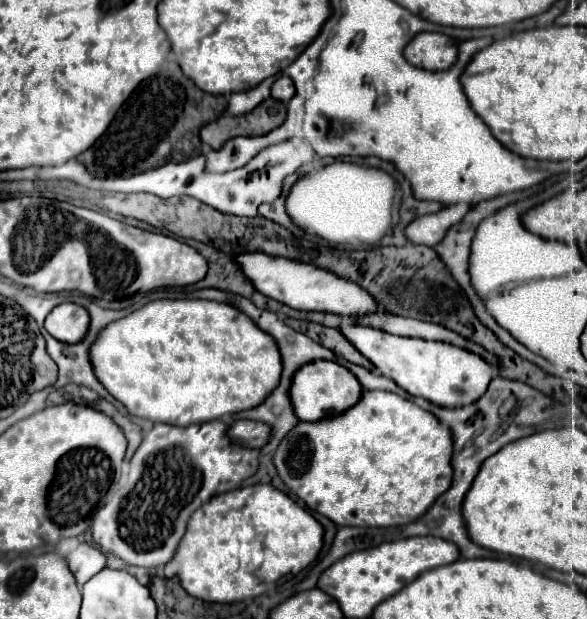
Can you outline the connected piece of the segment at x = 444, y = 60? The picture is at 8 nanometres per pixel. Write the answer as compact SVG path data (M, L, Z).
M418 33L404 49L404 57L408 63L428 69L428 71L444 71L452 67L458 55L458 41L450 39L442 33Z

